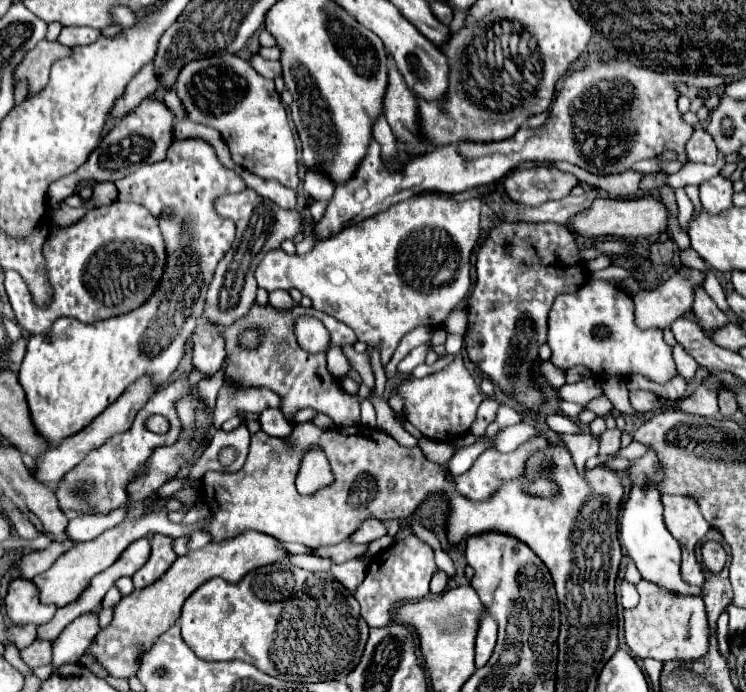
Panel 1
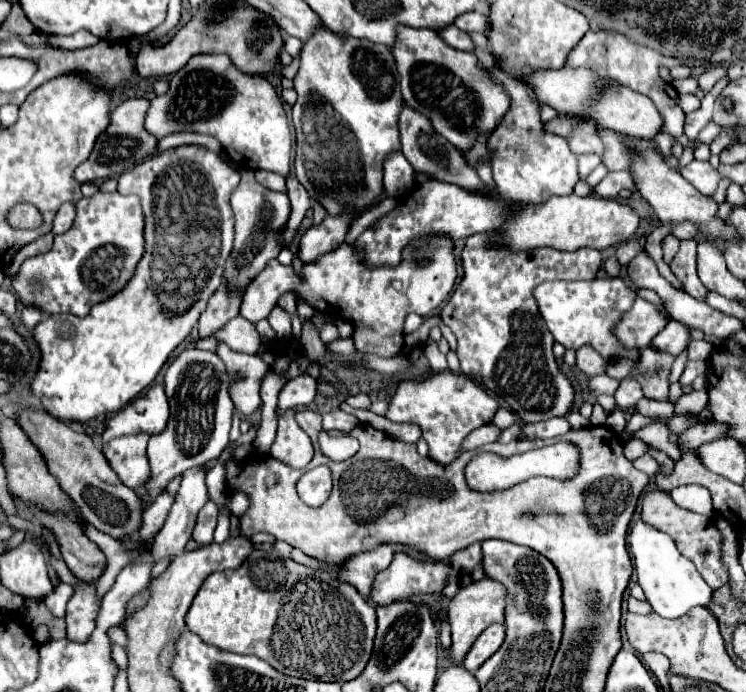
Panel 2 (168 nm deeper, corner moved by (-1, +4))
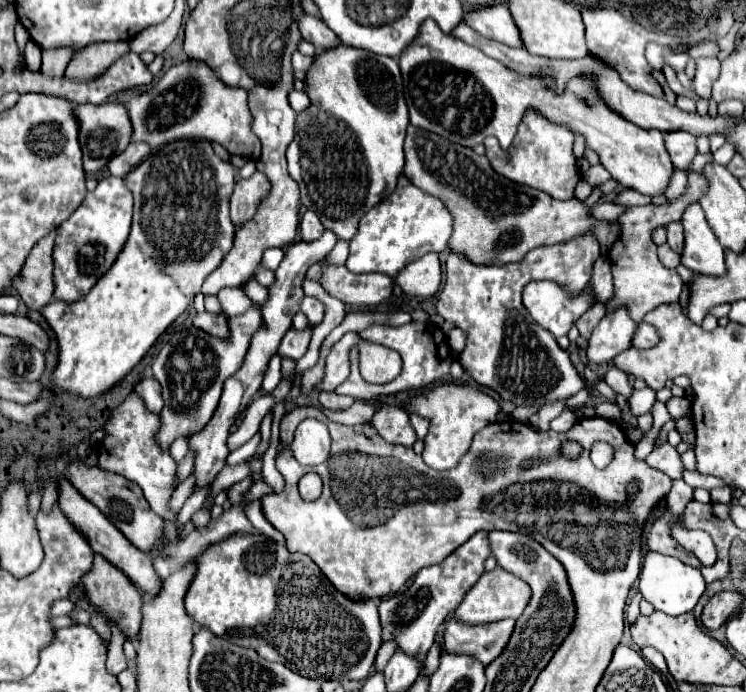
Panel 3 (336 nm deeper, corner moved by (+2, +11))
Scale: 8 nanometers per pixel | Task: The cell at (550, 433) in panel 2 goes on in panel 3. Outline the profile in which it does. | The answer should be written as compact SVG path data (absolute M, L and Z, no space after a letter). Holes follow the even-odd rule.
M565 409L559 417L555 417L555 419L551 421L551 429L553 429L553 431L567 431L567 429L571 429L571 425L575 425L575 421L577 421L575 413L569 411L569 409Z

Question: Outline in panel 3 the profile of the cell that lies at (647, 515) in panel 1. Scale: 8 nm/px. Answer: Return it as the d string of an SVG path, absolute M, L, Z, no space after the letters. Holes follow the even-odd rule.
M645 551L641 575L639 575L639 591L643 599L647 599L657 611L663 611L667 615L681 615L681 613L693 611L693 607L697 605L699 597L705 591L705 579L701 577L699 569L685 565L677 557Z

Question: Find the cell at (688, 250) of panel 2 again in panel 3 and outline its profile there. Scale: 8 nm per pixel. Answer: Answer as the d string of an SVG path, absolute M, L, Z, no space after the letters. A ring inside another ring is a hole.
M669 223L667 225L667 243L671 245L671 249L673 251L677 251L677 253L681 253L683 251L683 241L685 241L685 237L683 237L683 225L681 223Z

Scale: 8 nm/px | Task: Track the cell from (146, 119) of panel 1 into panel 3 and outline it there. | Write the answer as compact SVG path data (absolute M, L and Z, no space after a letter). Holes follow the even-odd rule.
M101 103L101 105L75 105L75 115L79 121L79 141L83 149L83 169L85 173L99 173L107 163L121 155L131 141L131 119L123 103Z

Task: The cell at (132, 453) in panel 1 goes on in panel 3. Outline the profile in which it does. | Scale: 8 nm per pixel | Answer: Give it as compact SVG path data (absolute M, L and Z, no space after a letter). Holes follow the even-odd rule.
M149 377L149 379L143 379L141 383L135 385L133 389L141 401L147 405L147 409L151 409L151 413L159 413L161 407L163 407L163 399L161 399L161 385L157 379Z

